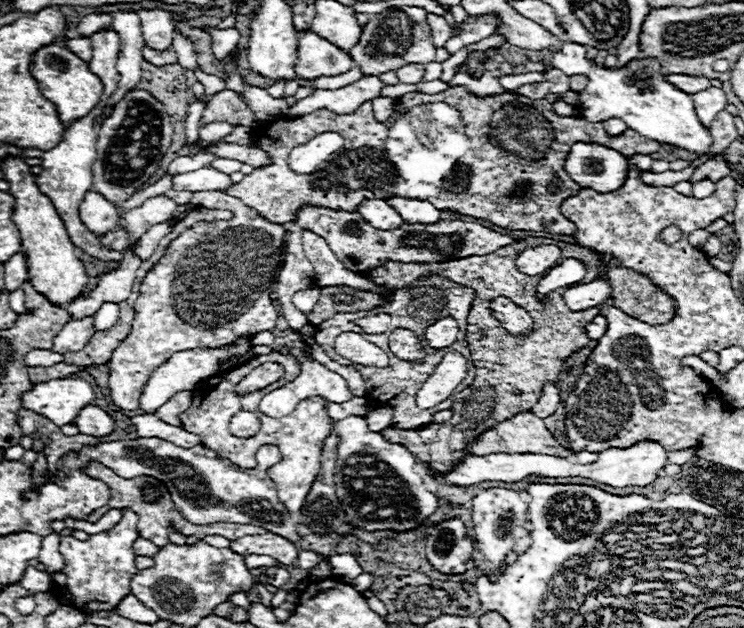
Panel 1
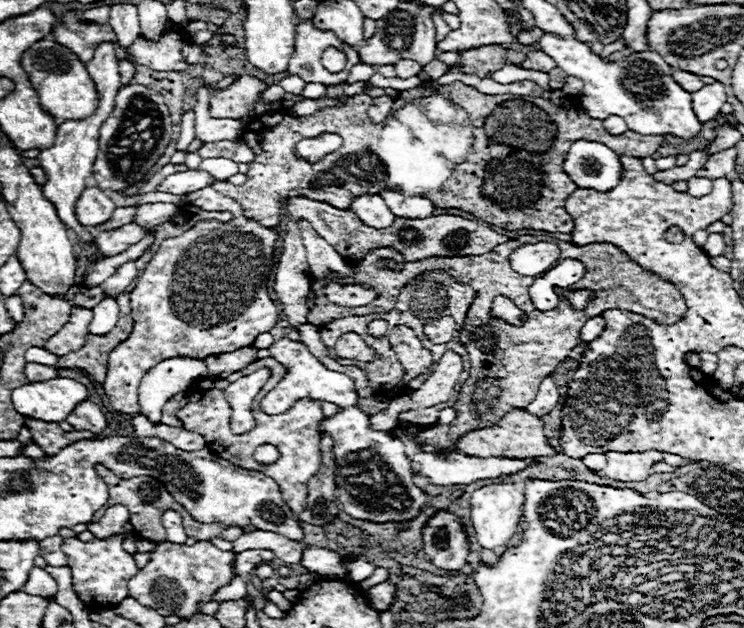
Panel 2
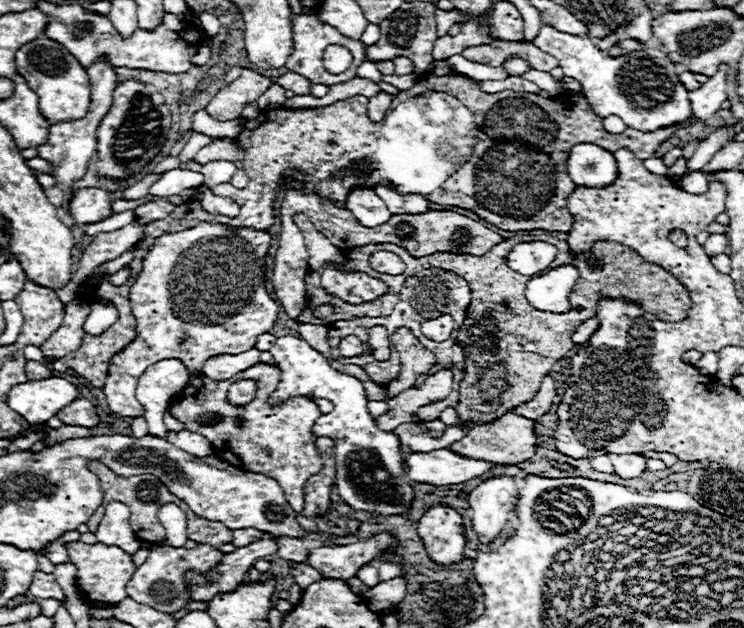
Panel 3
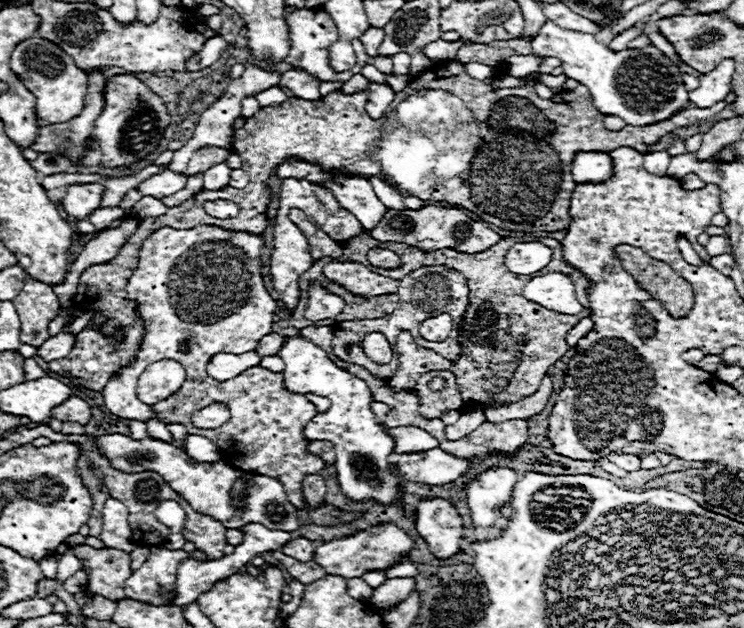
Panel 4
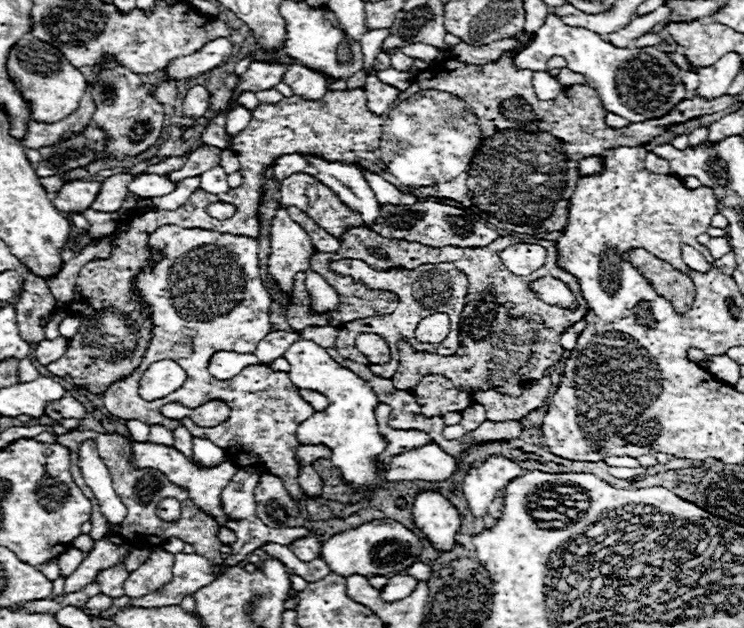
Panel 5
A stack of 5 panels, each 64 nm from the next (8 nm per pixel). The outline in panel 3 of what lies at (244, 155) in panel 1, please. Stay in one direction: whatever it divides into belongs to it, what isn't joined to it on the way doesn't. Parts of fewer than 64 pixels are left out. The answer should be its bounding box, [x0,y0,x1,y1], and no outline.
[194,140,244,166]

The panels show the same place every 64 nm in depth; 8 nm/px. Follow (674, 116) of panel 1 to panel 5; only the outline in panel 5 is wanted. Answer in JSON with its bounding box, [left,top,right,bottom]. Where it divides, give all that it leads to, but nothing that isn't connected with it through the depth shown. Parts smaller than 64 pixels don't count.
[516,12,686,122]

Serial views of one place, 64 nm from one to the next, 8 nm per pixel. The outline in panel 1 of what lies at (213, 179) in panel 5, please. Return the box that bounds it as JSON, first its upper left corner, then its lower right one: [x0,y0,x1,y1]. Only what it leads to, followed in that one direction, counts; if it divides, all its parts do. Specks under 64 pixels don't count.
[204,158,240,176]

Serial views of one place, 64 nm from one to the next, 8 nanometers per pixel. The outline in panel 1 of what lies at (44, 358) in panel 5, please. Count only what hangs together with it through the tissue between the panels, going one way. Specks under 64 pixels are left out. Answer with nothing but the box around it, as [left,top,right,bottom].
[52,316,94,354]

